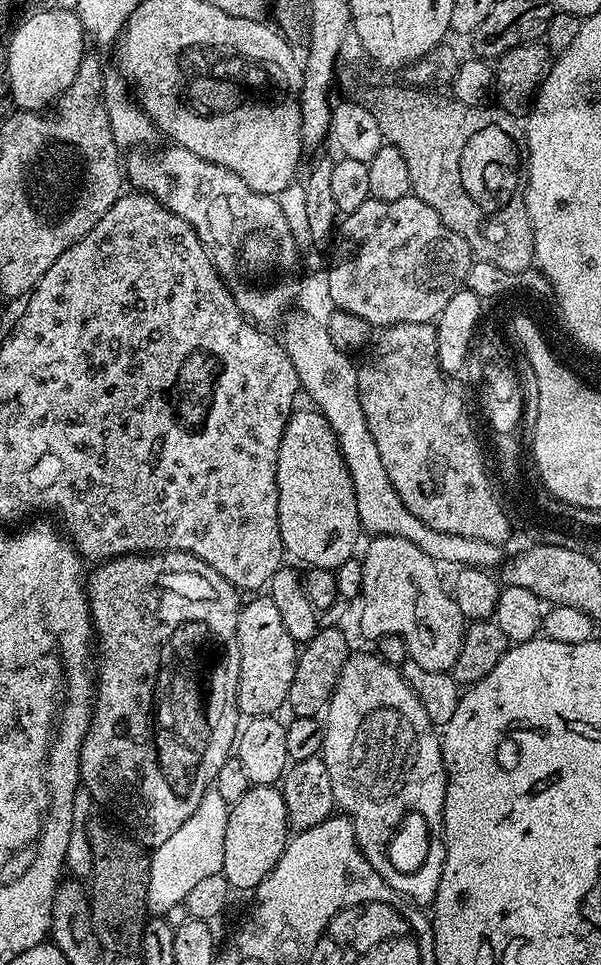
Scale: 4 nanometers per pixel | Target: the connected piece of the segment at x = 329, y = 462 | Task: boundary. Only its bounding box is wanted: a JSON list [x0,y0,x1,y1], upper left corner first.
[277,410,362,568]

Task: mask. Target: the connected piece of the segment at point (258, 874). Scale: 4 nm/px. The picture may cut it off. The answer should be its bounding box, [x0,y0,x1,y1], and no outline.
[219,784,290,890]

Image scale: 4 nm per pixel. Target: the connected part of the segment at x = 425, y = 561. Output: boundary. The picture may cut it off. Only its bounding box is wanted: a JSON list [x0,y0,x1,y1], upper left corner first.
[360,536,466,673]

